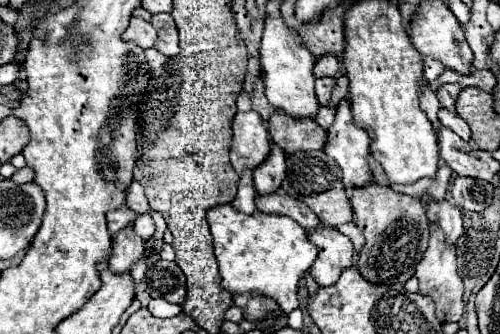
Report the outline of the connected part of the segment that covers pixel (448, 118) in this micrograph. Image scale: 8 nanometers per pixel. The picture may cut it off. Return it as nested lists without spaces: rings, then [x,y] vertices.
[[[441,109],[441,111],[439,111],[439,121],[441,121],[443,125],[447,125],[451,131],[455,131],[463,141],[469,141],[469,139],[471,139],[471,129],[469,129],[469,125],[467,125],[459,115]]]

